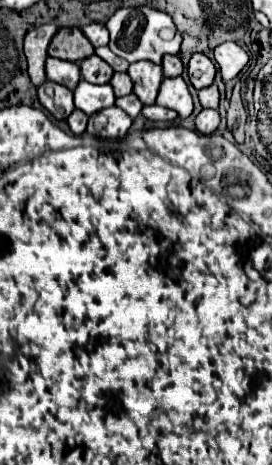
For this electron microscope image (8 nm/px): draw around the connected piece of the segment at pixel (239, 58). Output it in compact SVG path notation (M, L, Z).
M224 42L214 48L216 62L220 66L220 74L224 80L232 80L240 74L240 70L248 64L248 54L234 42Z

